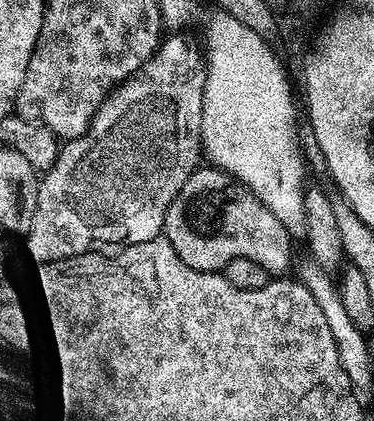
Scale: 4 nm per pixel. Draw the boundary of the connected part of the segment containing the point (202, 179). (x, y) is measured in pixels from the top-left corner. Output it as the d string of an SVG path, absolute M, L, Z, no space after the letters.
M198 168L190 174L182 184L178 195L178 210L180 206L180 242L178 241L178 253L180 259L190 268L195 270L223 271L224 266L230 260L238 257L246 257L254 260L270 276L280 276L292 262L292 246L287 230L258 200L258 196L250 193L242 183L237 182L230 174L225 174L219 168Z

